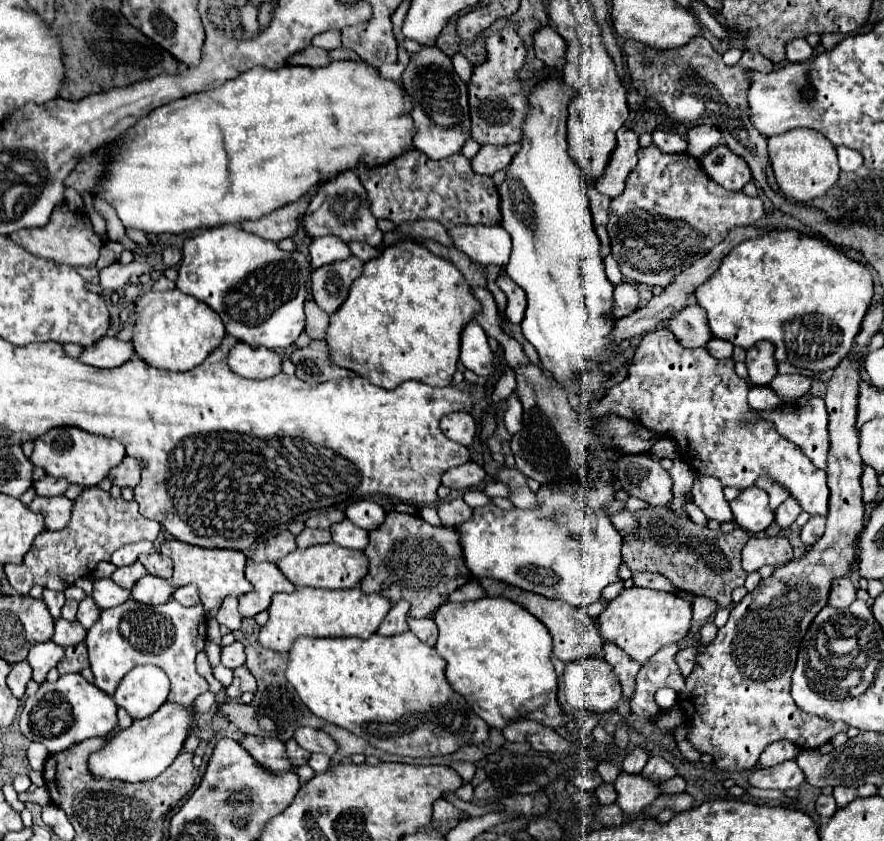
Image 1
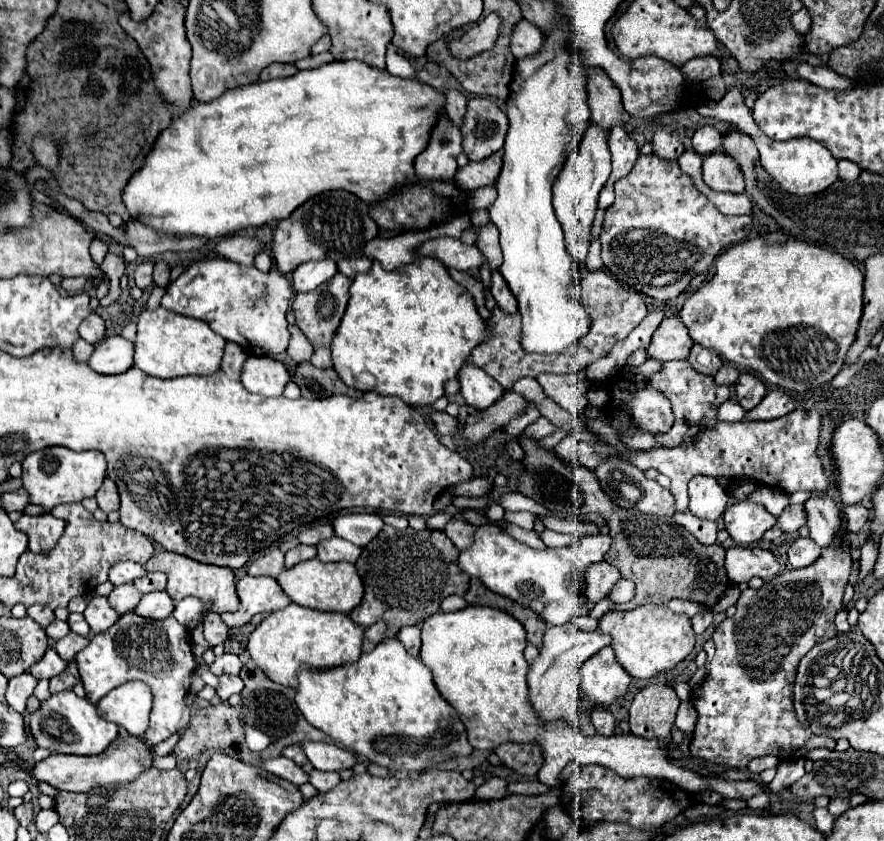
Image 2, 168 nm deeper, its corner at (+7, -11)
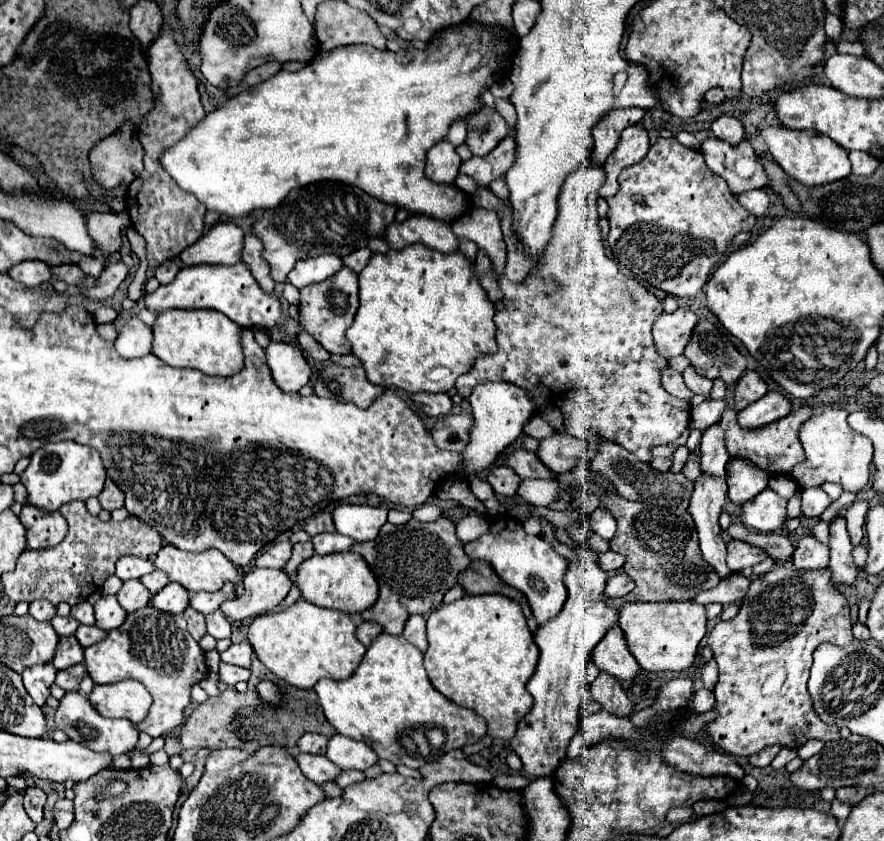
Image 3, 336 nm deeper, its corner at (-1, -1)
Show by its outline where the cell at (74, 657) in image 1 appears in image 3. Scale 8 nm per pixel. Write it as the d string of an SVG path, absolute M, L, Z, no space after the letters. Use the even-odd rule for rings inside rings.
M73 665L73 667L67 667L63 671L57 671L55 683L65 691L77 691L83 677L85 677L85 667L83 665Z

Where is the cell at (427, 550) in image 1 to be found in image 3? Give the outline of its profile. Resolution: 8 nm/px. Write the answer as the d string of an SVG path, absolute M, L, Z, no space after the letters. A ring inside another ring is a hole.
M439 517L431 523L417 519L405 525L385 523L377 539L357 543L351 551L367 561L379 585L379 599L373 607L363 611L361 617L363 621L381 623L385 633L391 635L399 635L411 615L429 615L437 609L443 603L443 595L457 585L459 573L471 565L463 543L455 537L455 525L447 517Z

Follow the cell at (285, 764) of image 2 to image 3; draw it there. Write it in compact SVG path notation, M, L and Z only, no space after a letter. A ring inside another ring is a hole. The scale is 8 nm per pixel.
M299 753L299 755L295 755L295 761L297 761L299 769L303 771L303 775L317 785L321 785L325 781L333 781L341 773L341 769L323 755Z

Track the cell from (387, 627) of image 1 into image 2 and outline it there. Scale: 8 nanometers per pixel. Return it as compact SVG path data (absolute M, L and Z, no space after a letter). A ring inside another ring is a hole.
M379 621L379 623L371 625L371 627L367 627L367 629L365 629L365 637L363 637L361 651L363 651L363 653L369 653L369 651L385 637L385 629L387 629L387 625L385 625L383 621Z

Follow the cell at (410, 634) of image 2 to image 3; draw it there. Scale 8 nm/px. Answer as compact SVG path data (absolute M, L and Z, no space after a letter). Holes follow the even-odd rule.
M413 615L407 619L407 625L405 625L405 631L403 631L403 637L413 643L417 649L425 651L427 649L427 631L425 631L425 619L421 615Z

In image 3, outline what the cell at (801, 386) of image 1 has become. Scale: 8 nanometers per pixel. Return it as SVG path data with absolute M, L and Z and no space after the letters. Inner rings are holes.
M769 391L761 401L751 403L743 411L737 413L737 421L741 427L761 427L767 423L773 423L791 411L791 401L779 393L779 391Z

